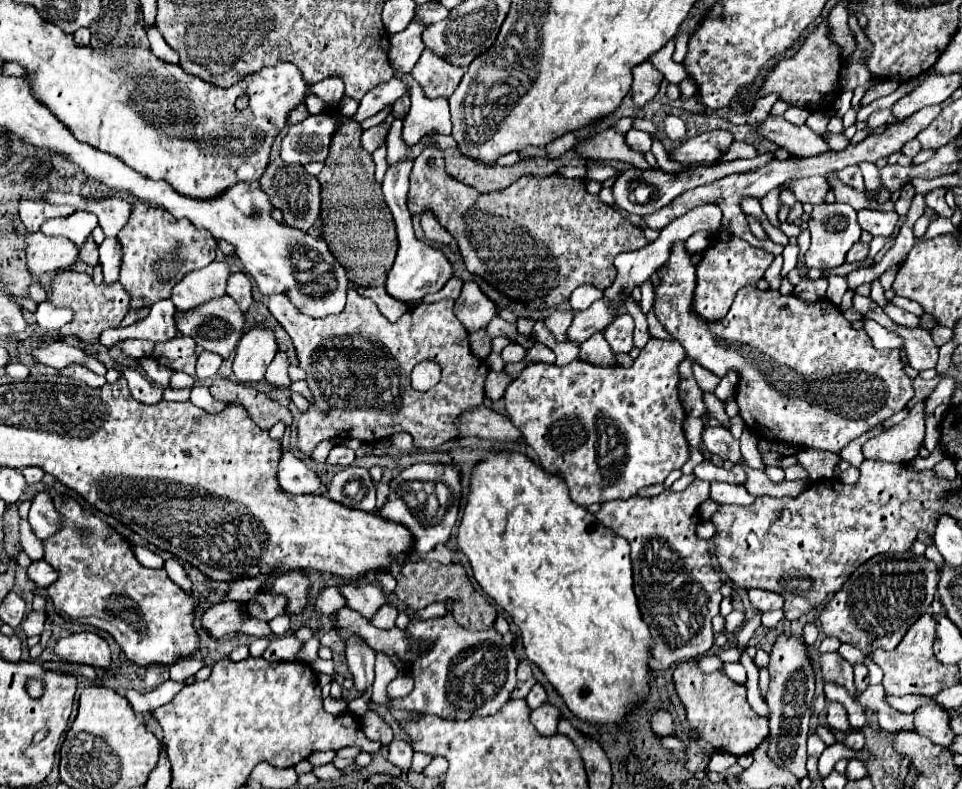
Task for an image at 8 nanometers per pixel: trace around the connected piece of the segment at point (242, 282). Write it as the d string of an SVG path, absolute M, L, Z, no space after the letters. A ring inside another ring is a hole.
M235 272L229 276L229 290L227 294L239 304L243 312L251 306L251 280L243 272Z

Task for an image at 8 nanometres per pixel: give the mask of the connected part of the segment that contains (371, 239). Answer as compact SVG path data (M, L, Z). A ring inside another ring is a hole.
M343 124L339 128L339 134L333 136L325 168L317 176L323 188L321 238L329 244L333 256L347 270L347 278L351 282L355 282L357 286L375 288L385 286L385 278L393 266L397 254L397 232L391 210L385 204L381 186L375 182L373 176L373 156L361 146L361 134L363 130L359 124Z

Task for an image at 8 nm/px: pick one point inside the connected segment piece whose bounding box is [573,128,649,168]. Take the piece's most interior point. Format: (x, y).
(609, 145)

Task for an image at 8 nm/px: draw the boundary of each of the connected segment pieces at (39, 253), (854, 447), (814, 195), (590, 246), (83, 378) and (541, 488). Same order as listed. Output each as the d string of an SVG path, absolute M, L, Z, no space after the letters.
M37 232L27 238L27 264L33 282L29 284L29 298L33 302L45 300L45 290L41 286L41 274L55 272L55 268L69 268L75 264L77 246L67 238L47 238Z
M879 424L877 428L873 428L873 430L869 430L869 432L865 432L865 434L861 435L859 438L851 441L841 452L839 456L841 458L840 461L844 460L849 462L855 467L860 467L861 463L864 460L864 456L862 454L862 447L867 440L873 438L873 436L879 436L883 432L883 424Z
M815 176L815 178L799 178L793 184L793 194L799 202L811 202L811 204L821 204L825 200L825 194L829 190L829 184L823 176Z
M425 146L423 152L415 158L411 172L409 212L423 214L425 210L433 210L441 226L457 240L459 252L469 272L479 274L499 292L529 302L531 308L555 308L581 284L609 288L615 278L615 256L643 248L647 244L643 228L633 226L617 210L589 194L583 180L571 180L559 174L547 178L523 176L505 190L481 194L445 174L443 150L437 146Z
M69 364L69 366L65 366L65 368L61 368L59 370L59 374L61 376L65 376L65 378L73 378L73 380L79 380L79 382L83 382L83 384L87 384L87 386L103 386L107 382L104 376L100 376L95 374L87 368L87 366L83 366L83 364Z
M511 450L485 452L485 458L479 464L475 464L475 468L471 472L469 498L467 498L467 506L465 506L465 512L463 512L463 520L459 524L457 544L463 550L463 554L469 558L471 568L473 568L473 576L479 582L481 590L489 598L493 598L495 604L499 608L503 608L511 616L511 620L519 626L527 658L531 662L535 662L545 672L547 680L563 696L565 704L569 706L569 710L577 718L591 722L591 724L619 724L625 718L625 714L631 710L631 706L639 700L639 696L645 696L649 692L649 686L647 686L649 666L647 666L647 662L651 658L649 646L651 646L653 638L651 638L647 624L641 620L637 598L635 598L635 592L633 592L629 542L625 542L625 538L613 534L613 530L605 528L587 508L577 506L569 498L567 486L565 486L565 482L559 474L549 474L547 470L539 468L531 458L527 458L521 452L511 452Z

